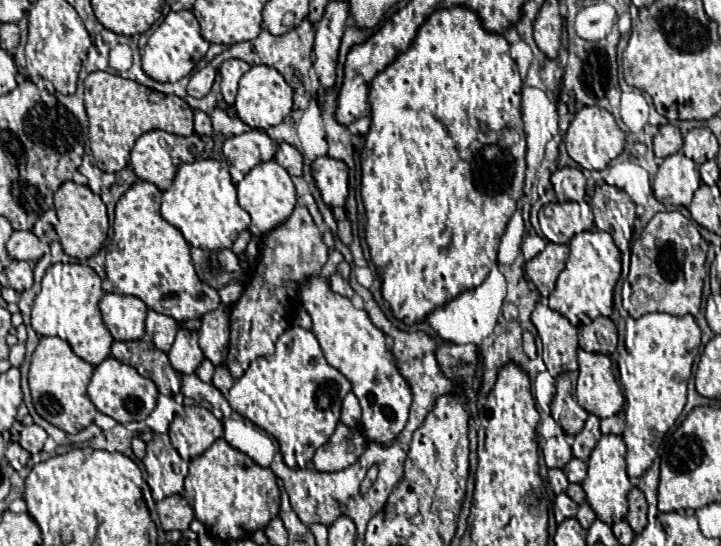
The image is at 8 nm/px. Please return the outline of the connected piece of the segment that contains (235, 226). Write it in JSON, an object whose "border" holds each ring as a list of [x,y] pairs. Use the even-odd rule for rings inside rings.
{"border":[[[196,159],[192,163],[182,163],[176,171],[172,187],[163,192],[160,213],[170,225],[182,231],[190,246],[210,251],[230,249],[238,235],[250,225],[250,215],[238,205],[228,163],[216,159]]]}

